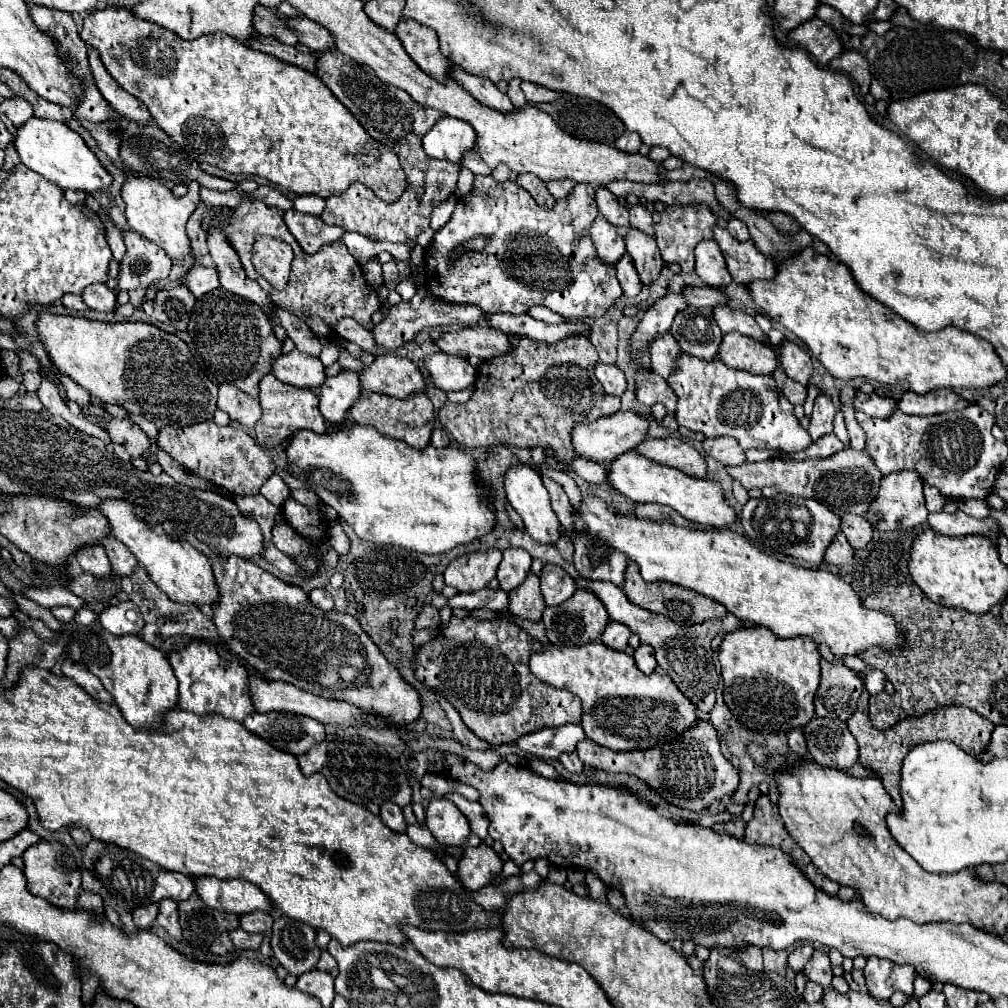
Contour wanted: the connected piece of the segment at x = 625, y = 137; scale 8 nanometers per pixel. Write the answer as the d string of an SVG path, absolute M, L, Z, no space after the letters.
M625 132L615 142L615 148L619 148L621 152L639 152L639 146L641 146L641 138L637 132Z

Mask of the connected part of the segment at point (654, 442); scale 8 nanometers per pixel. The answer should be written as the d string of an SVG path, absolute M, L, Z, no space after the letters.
M649 438L643 444L639 444L635 450L639 450L641 456L655 460L657 464L677 468L693 478L705 478L705 460L687 442L681 442L677 438L665 438L665 440Z

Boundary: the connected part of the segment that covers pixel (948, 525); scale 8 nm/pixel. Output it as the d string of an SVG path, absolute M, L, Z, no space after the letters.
M957 510L955 514L947 514L947 512L929 514L927 524L929 524L931 530L935 530L935 532L939 532L939 534L945 534L945 536L983 534L983 536L993 538L993 542L997 542L997 532L999 532L999 526L995 524L993 518L975 520L975 518L967 516L967 514L961 512L961 510Z

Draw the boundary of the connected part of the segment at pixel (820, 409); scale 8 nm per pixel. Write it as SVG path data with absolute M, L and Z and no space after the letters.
M819 396L815 400L815 408L811 414L811 424L809 424L809 434L813 440L821 438L823 434L833 432L833 416L835 416L835 406L829 396Z

